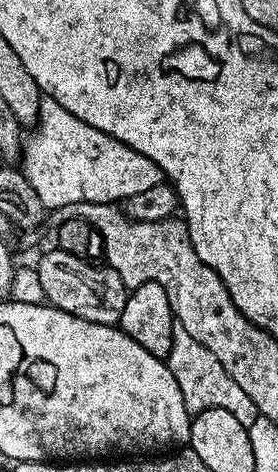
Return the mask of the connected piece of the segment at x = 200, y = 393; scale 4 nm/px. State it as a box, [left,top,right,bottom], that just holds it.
[167,322,259,427]

